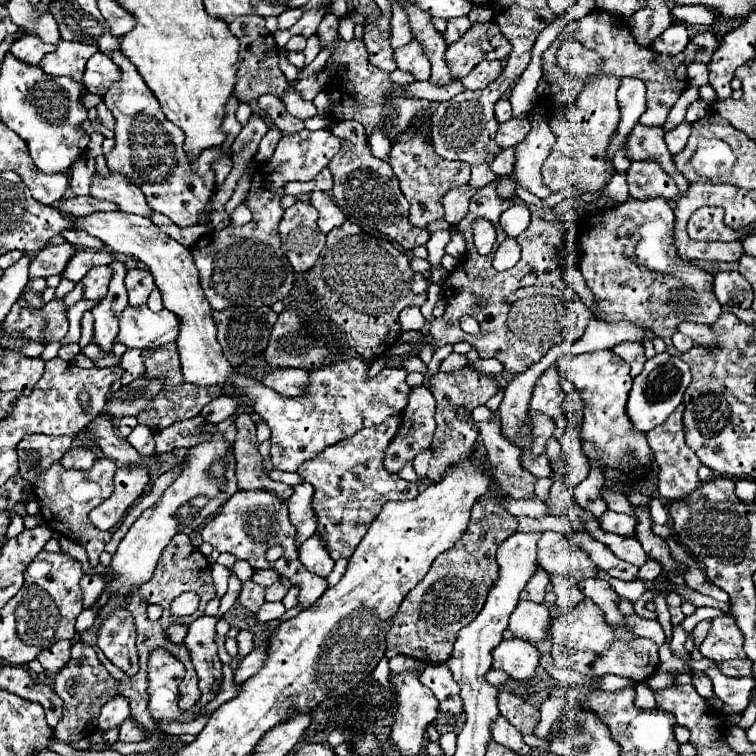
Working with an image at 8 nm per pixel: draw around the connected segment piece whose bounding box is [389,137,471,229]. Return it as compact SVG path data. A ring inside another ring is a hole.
M403 137L403 141L399 141L399 145L393 145L391 149L391 157L389 157L389 165L395 173L395 177L399 179L399 187L405 195L405 199L411 205L411 213L409 213L409 221L415 227L425 229L429 223L443 219L443 203L441 199L445 197L447 191L469 183L469 165L463 161L447 161L441 159L435 151L431 141L427 145L423 145L423 137Z

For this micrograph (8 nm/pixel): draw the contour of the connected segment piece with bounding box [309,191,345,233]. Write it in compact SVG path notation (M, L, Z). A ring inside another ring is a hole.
M313 191L313 193L309 195L309 201L311 201L311 205L319 211L317 225L319 225L319 229L321 229L323 233L329 233L331 229L343 225L345 215L343 215L343 211L335 205L335 201L333 201L329 195L325 195L323 191Z

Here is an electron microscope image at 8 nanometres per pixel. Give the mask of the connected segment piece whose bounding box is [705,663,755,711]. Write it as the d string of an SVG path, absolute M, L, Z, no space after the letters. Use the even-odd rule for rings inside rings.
M711 663L705 673L711 677L715 693L723 703L731 705L735 711L743 711L749 705L749 695L755 689L755 681L751 677L727 679L727 675L719 671L717 663Z

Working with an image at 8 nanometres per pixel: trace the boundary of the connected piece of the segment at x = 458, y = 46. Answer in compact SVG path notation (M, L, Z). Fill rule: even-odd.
M495 23L471 27L455 45L447 47L445 61L453 81L461 81L475 65L485 59L505 59L511 51L507 39L499 33Z

